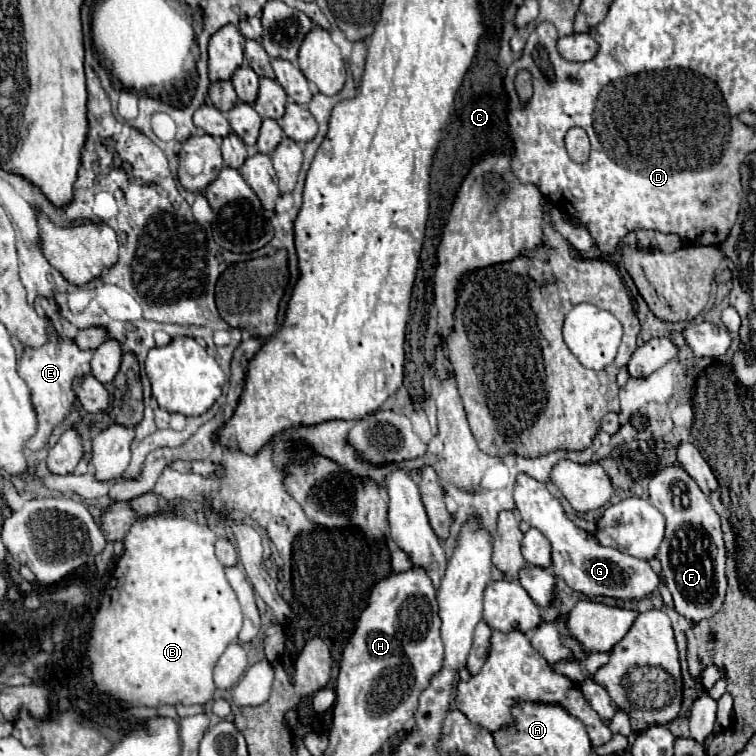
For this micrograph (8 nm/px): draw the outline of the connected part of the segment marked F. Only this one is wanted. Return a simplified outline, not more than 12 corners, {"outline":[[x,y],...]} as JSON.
{"outline":[[681,466],[649,482],[667,520],[659,548],[675,610],[721,610],[719,514]]}

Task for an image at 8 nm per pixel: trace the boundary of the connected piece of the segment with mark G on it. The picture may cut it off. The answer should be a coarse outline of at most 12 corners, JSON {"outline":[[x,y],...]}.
{"outline":[[517,478],[521,518],[553,546],[553,574],[589,598],[659,588],[647,560],[603,548],[543,482]]}

